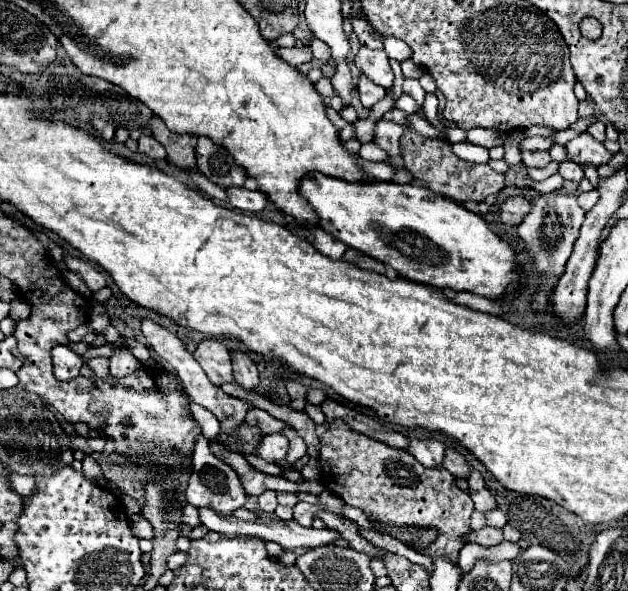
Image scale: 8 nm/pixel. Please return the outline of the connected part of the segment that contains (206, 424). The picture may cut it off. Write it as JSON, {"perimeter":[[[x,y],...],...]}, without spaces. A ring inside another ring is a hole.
{"perimeter":[[[189,402],[191,404],[191,412],[193,412],[193,418],[199,422],[199,426],[201,426],[201,432],[209,438],[209,440],[215,440],[215,438],[219,438],[219,420],[207,410],[207,408],[203,408],[201,404],[197,404],[197,402]]]}

